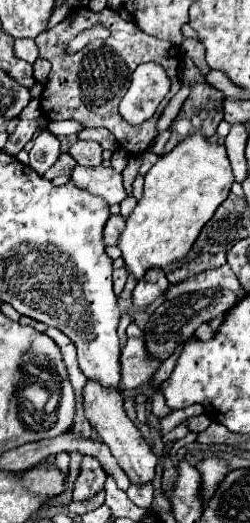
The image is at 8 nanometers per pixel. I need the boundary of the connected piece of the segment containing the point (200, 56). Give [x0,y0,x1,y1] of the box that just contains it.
[180,39,210,75]

